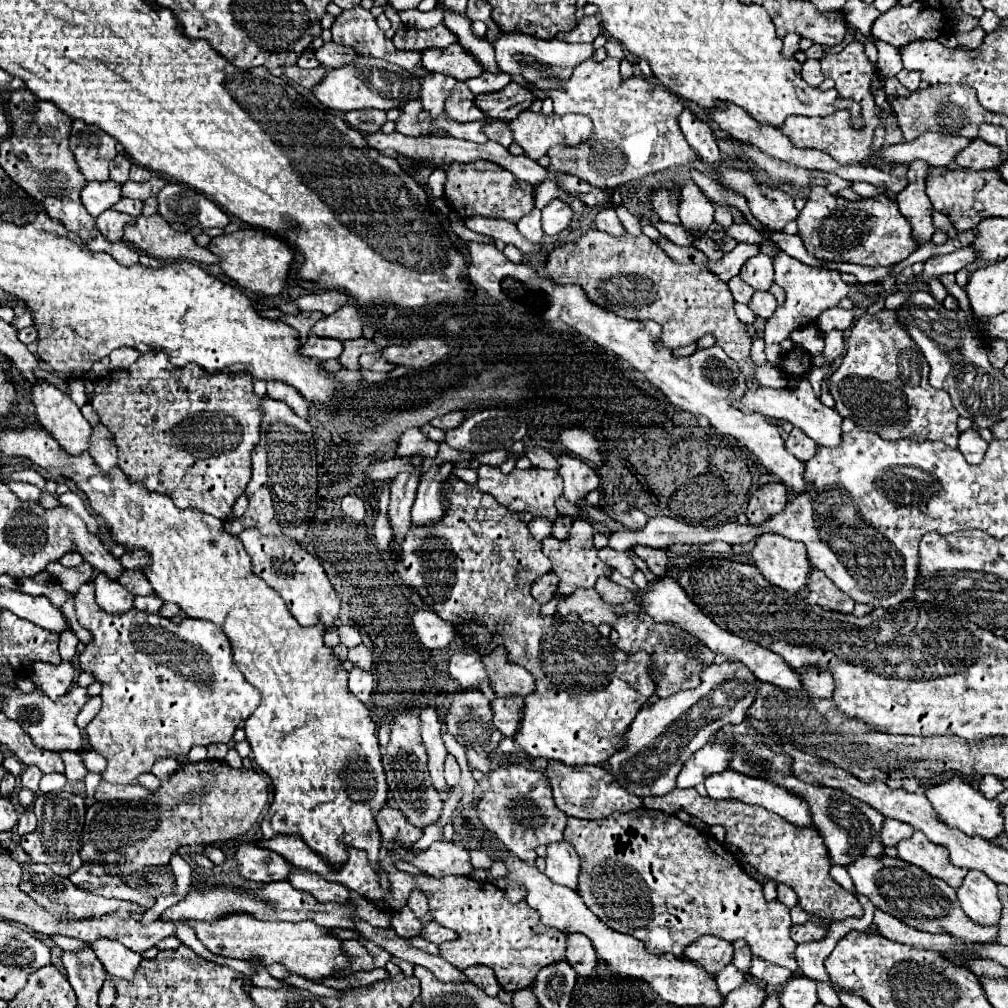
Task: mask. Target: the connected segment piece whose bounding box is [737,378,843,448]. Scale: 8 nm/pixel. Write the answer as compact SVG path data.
M807 378L801 380L795 392L785 392L785 390L775 390L775 388L749 388L745 398L737 406L747 412L765 414L771 420L789 420L793 426L801 428L809 438L813 438L819 446L827 446L827 448L841 446L841 434L843 434L841 420L843 418L837 414L837 410L827 408L819 402Z

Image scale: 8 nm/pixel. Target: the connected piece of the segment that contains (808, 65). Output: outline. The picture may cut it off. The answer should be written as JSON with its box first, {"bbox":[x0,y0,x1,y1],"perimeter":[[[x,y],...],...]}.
{"bbox":[801,60,825,86],"perimeter":[[[805,60],[801,74],[803,74],[803,80],[809,86],[819,86],[825,80],[823,72],[821,72],[821,66],[819,66],[819,60]]]}

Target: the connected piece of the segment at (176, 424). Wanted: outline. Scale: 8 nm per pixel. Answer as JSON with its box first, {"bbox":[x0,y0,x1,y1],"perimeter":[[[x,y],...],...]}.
{"bbox":[91,352,263,520],"perimeter":[[[163,352],[141,354],[139,360],[135,364],[131,364],[129,368],[109,372],[105,378],[101,378],[95,384],[95,392],[91,398],[91,406],[99,414],[101,424],[105,424],[107,430],[113,434],[113,440],[115,440],[115,446],[119,452],[119,468],[125,472],[125,476],[131,482],[141,482],[143,486],[147,486],[149,492],[159,492],[159,494],[169,496],[177,508],[197,508],[205,514],[221,518],[221,520],[225,520],[229,516],[231,506],[245,492],[245,488],[251,480],[251,452],[259,442],[259,426],[263,420],[261,402],[263,402],[263,398],[253,392],[253,376],[249,376],[249,372],[215,372],[215,374],[211,374],[211,372],[205,372],[205,368],[201,368],[199,364],[187,364],[183,368],[177,368],[167,360],[167,356]]]}

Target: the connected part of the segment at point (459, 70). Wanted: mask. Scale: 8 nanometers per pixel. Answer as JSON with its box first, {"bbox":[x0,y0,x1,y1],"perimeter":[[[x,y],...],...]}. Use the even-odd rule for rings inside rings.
{"bbox":[423,44,485,80],"perimeter":[[[451,44],[447,48],[429,48],[423,52],[423,64],[431,72],[453,76],[455,80],[469,80],[481,76],[485,68],[467,52],[461,44]]]}

